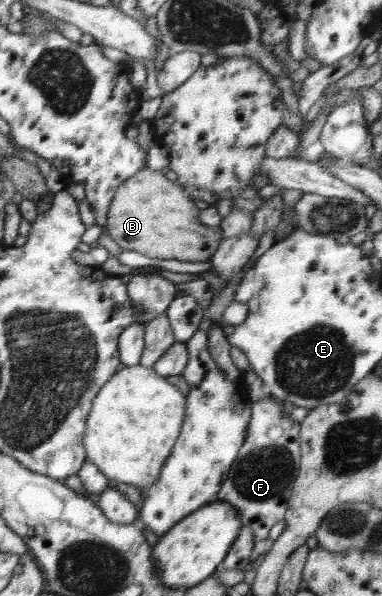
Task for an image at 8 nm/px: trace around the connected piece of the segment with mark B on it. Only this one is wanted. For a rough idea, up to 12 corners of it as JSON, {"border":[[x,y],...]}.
{"border":[[161,171],[114,194],[104,232],[149,258],[209,262],[224,235]]}

